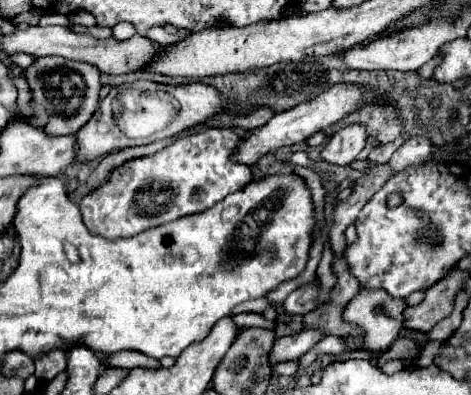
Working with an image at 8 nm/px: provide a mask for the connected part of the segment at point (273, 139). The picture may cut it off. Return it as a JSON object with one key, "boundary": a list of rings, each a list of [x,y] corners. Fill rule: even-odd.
{"boundary":[[[336,84],[332,86],[328,92],[324,92],[322,96],[316,96],[314,100],[310,102],[304,102],[304,104],[298,104],[296,108],[290,108],[286,112],[280,112],[280,114],[274,114],[264,126],[260,128],[254,128],[254,130],[248,130],[236,150],[234,150],[234,162],[238,164],[246,164],[246,166],[254,166],[258,164],[258,160],[268,154],[268,152],[274,152],[274,150],[280,150],[284,146],[292,146],[292,144],[298,144],[298,142],[304,142],[308,136],[312,136],[314,132],[318,130],[324,130],[328,126],[332,126],[334,122],[338,122],[342,116],[362,108],[366,104],[366,94],[362,92],[360,86],[354,86],[354,84]]]}

